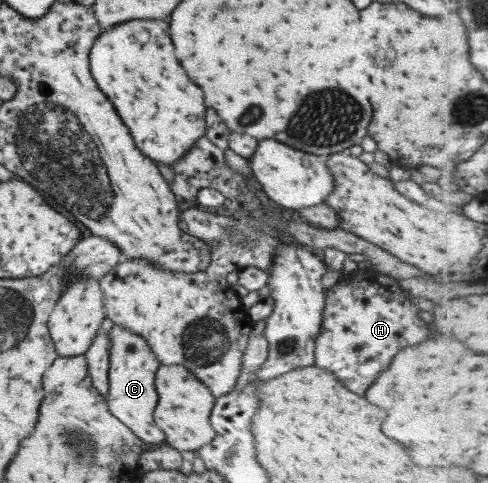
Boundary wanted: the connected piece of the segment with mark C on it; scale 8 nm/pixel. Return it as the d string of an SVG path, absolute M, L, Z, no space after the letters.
M112 324L109 331L109 369L110 395L106 401L108 410L122 421L147 447L156 447L165 441L165 434L154 422L153 412L158 402L155 376L160 361L148 346L147 340L133 331L127 331L119 324Z

